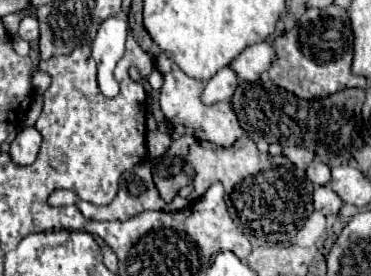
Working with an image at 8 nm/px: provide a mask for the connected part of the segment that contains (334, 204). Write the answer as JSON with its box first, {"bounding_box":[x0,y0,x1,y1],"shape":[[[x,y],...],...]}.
{"bounding_box":[314,185,342,215],"shape":[[[324,185],[314,191],[314,207],[324,215],[336,215],[342,209],[342,199],[328,185]]]}

